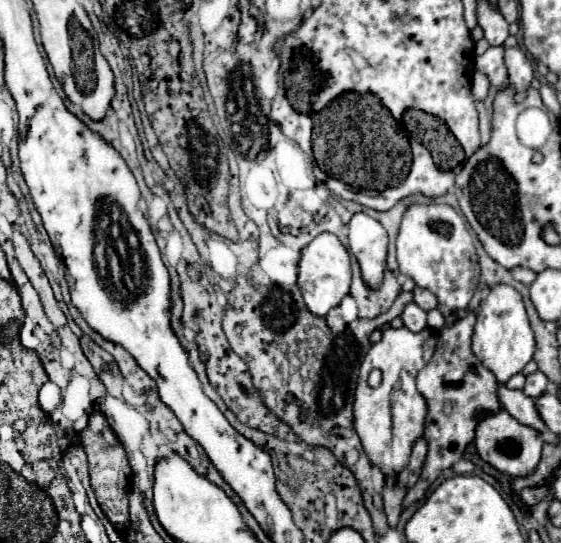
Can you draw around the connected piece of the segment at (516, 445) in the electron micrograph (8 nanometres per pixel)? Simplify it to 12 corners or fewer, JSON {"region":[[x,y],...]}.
{"region":[[506,410],[478,420],[482,460],[512,478],[530,476],[540,432]]}

